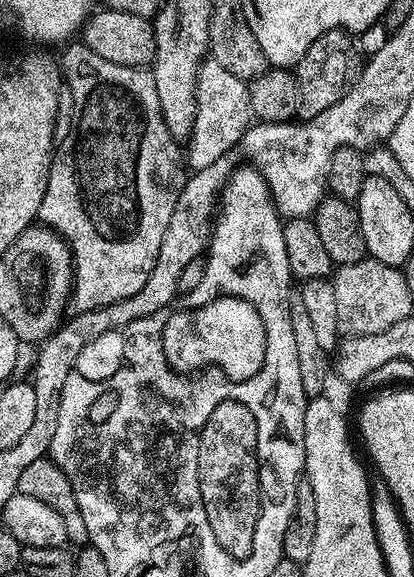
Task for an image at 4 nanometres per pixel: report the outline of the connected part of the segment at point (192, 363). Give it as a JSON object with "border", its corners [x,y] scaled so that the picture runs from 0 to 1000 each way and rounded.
{"border":[[[539,513],[531,518],[512,520],[498,530],[464,536],[440,534],[432,539],[415,541],[396,572],[403,581],[394,586],[394,607],[415,634],[469,643],[476,636],[517,633],[543,640],[563,653],[604,652],[626,640],[626,631],[635,626],[643,586],[635,584],[623,537],[616,537],[609,525],[577,518],[572,513]]]}

